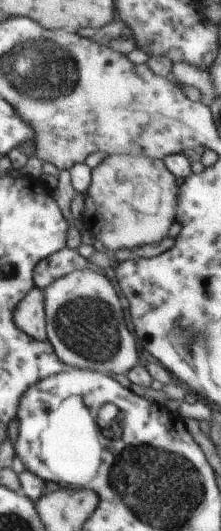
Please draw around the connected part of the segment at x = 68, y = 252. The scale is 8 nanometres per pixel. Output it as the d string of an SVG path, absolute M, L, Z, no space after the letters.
M65 247L52 255L40 260L34 268L33 278L35 287L43 290L54 280L73 271L80 271L87 266L88 260L79 254L76 249Z

